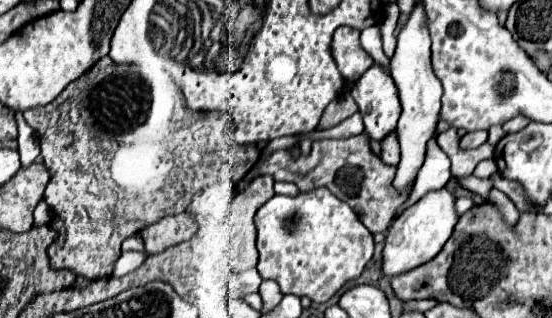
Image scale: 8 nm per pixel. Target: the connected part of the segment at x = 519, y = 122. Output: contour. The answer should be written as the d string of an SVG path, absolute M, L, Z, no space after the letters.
M515 116L515 118L511 118L511 120L507 120L507 122L503 124L503 130L505 130L505 132L519 132L519 130L523 130L527 124L529 124L529 120L527 120L525 116Z

